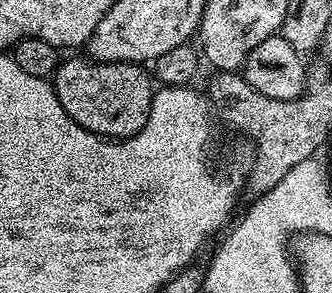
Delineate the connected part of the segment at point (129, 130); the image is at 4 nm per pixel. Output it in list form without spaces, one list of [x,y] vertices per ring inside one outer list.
[[[60,60],[53,74],[55,94],[69,119],[104,139],[137,135],[149,119],[151,101],[155,97],[152,74],[133,61],[82,60]]]

